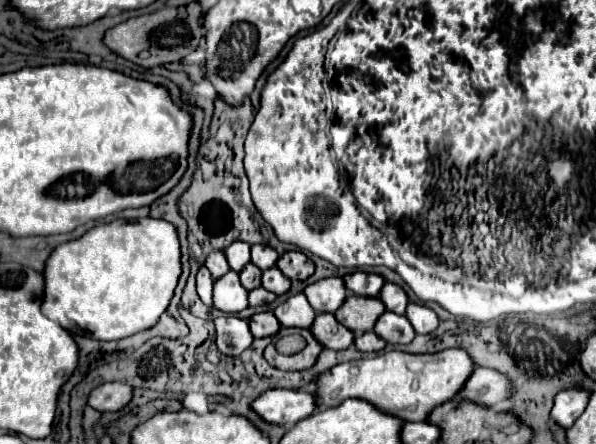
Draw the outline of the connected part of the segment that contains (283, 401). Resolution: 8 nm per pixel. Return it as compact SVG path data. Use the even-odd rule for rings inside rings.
M271 388L263 392L255 402L253 410L273 424L295 424L311 416L317 408L317 396L305 390Z

